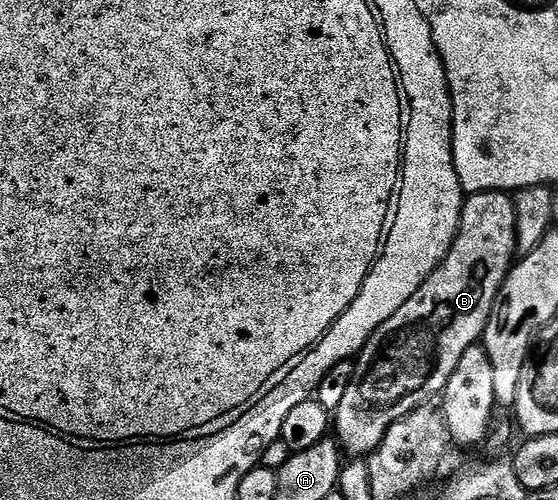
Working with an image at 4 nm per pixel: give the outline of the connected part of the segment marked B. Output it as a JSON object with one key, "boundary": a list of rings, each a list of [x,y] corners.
{"boundary":[[[474,192],[467,197],[460,235],[448,251],[448,257],[428,275],[428,281],[408,299],[387,322],[387,327],[400,328],[388,336],[380,348],[372,369],[363,373],[355,392],[345,400],[341,408],[335,409],[334,428],[343,451],[349,457],[364,458],[376,451],[386,438],[388,428],[394,426],[406,414],[425,407],[436,395],[447,389],[462,354],[470,350],[483,337],[488,321],[504,287],[504,280],[517,259],[516,201],[507,192]]]}

